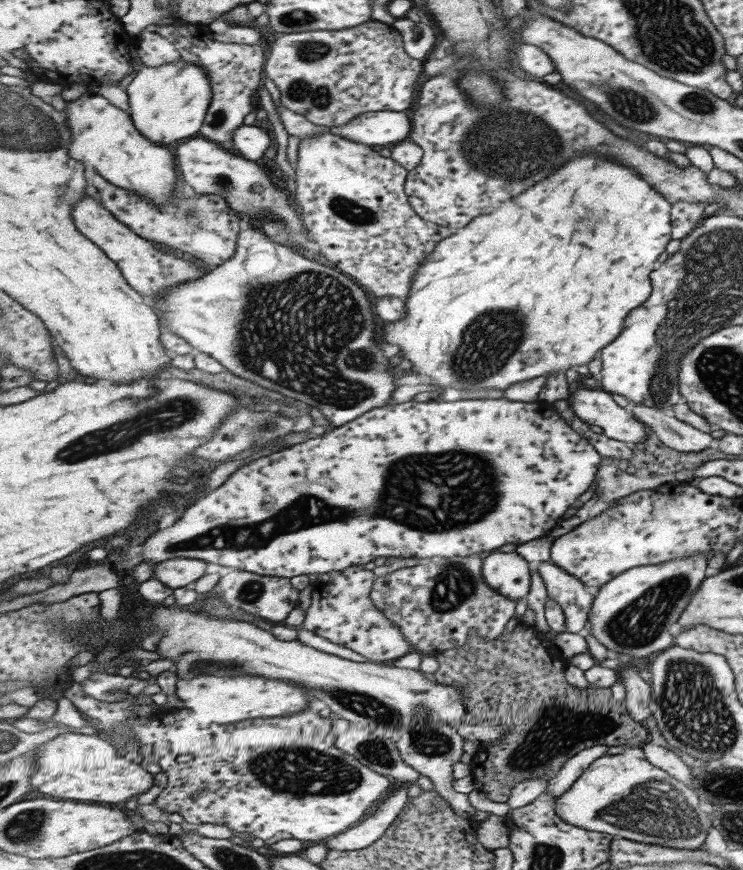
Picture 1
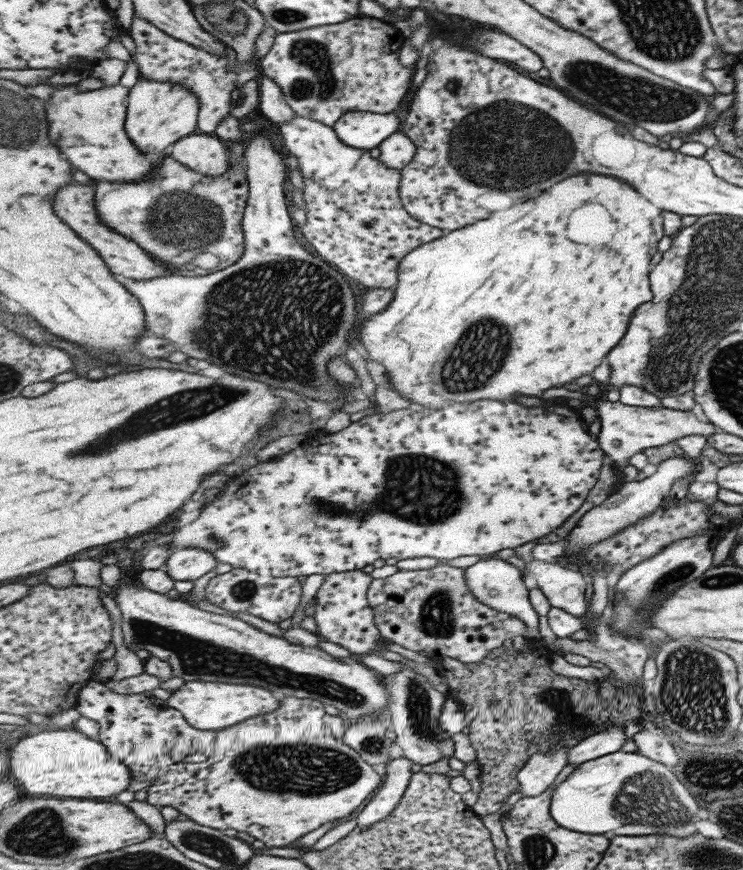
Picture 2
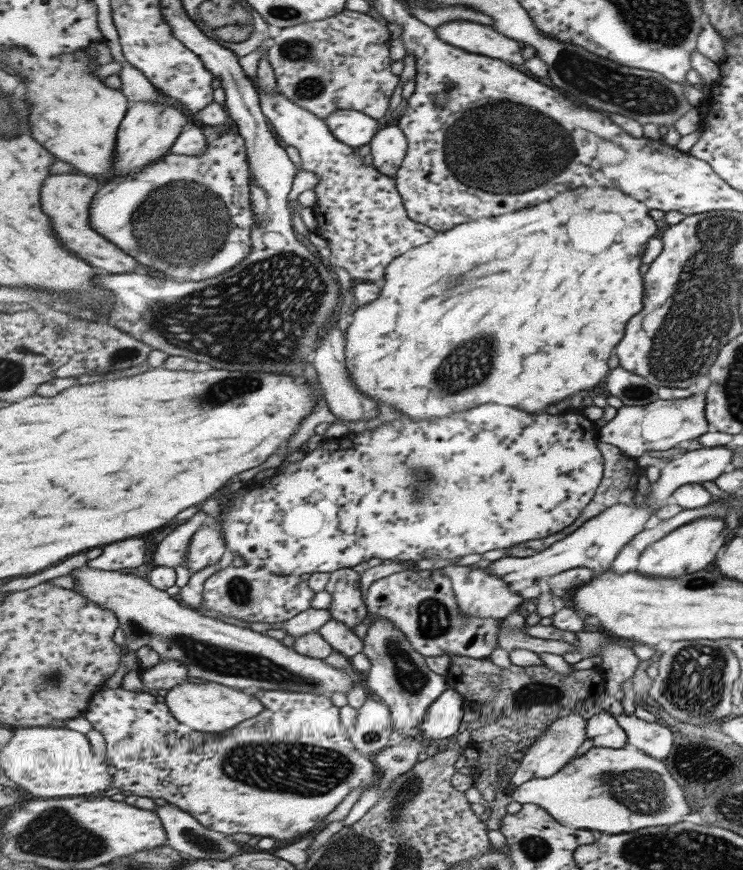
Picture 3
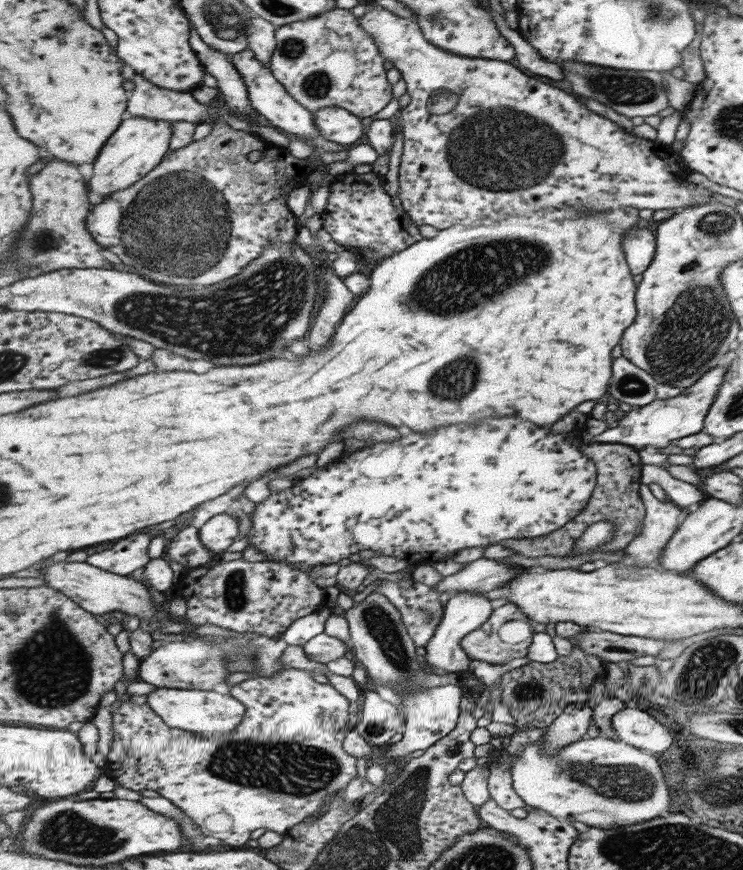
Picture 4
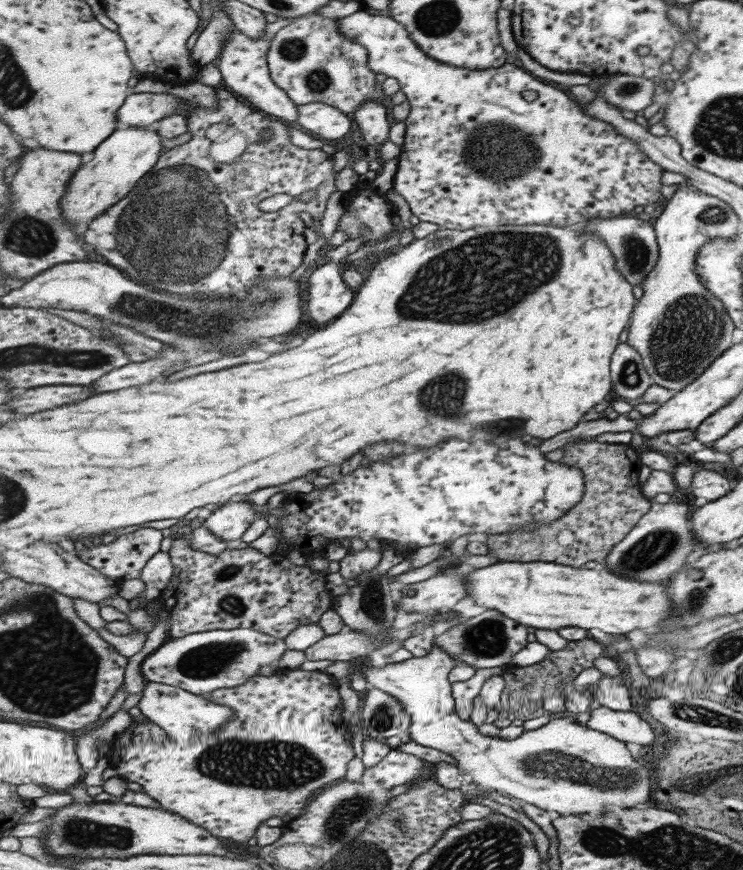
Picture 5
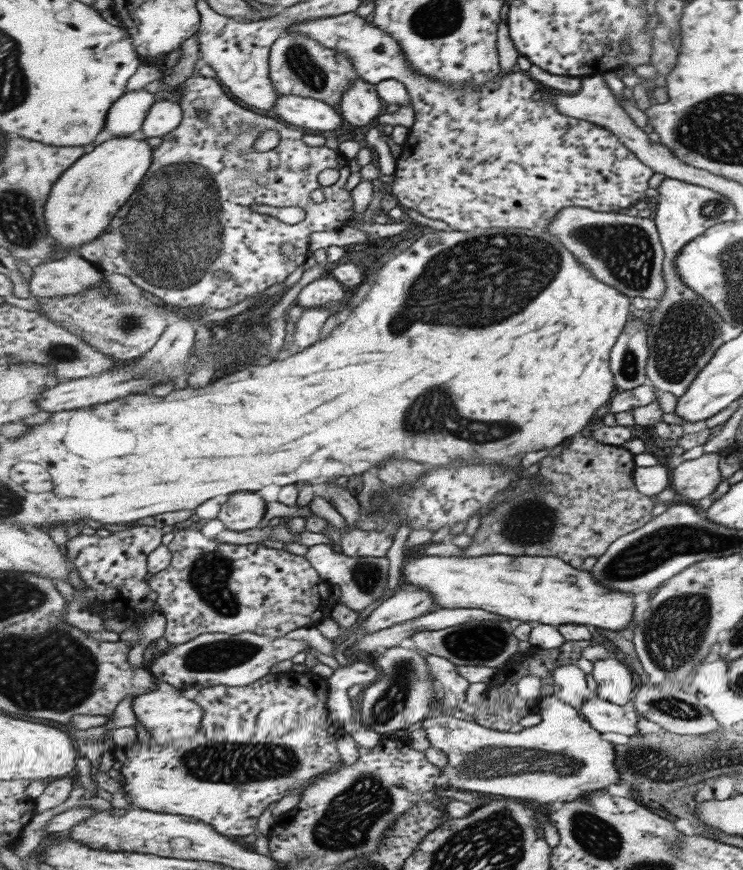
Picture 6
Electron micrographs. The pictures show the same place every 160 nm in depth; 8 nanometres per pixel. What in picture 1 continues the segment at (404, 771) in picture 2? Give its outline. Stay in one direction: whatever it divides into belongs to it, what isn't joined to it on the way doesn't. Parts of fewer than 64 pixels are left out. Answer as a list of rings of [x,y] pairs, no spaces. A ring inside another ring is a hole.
[[[407,787],[395,789],[378,804],[370,816],[359,823],[359,826],[351,827],[335,838],[329,838],[328,848],[354,851],[375,844],[398,820],[398,816],[408,804],[407,800]]]

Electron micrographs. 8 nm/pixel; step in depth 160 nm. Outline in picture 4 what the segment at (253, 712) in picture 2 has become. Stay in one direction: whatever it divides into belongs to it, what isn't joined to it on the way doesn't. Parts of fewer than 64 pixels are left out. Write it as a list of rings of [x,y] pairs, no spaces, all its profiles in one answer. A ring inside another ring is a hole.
[[[159,688],[146,695],[146,703],[171,728],[204,734],[206,736],[231,734],[240,726],[246,713],[246,706],[229,694],[212,690],[182,690]]]

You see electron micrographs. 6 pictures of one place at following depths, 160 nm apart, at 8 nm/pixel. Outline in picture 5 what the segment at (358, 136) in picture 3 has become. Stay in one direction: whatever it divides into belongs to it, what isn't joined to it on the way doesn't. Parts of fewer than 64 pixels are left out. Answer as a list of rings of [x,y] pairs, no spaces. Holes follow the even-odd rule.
[[[311,103],[298,105],[300,112],[299,126],[303,131],[321,139],[339,140],[343,138],[351,128],[353,120],[349,113],[341,112],[331,104]]]

